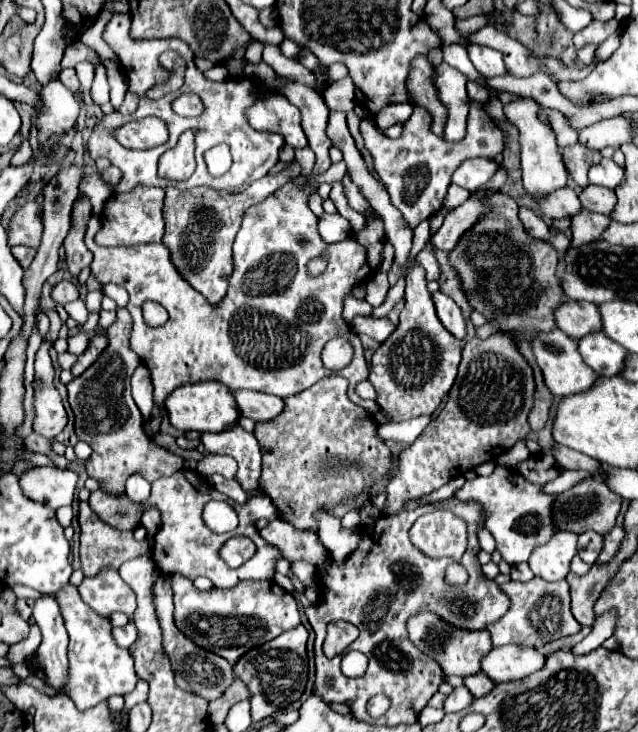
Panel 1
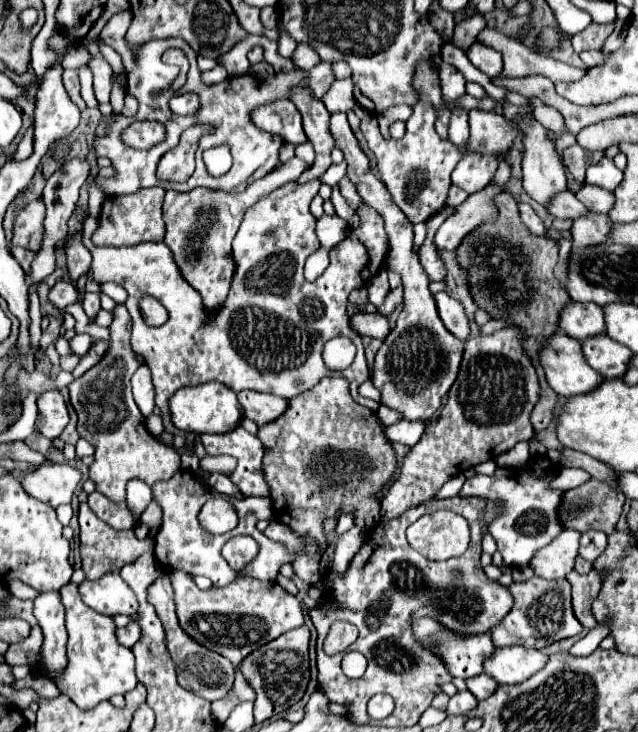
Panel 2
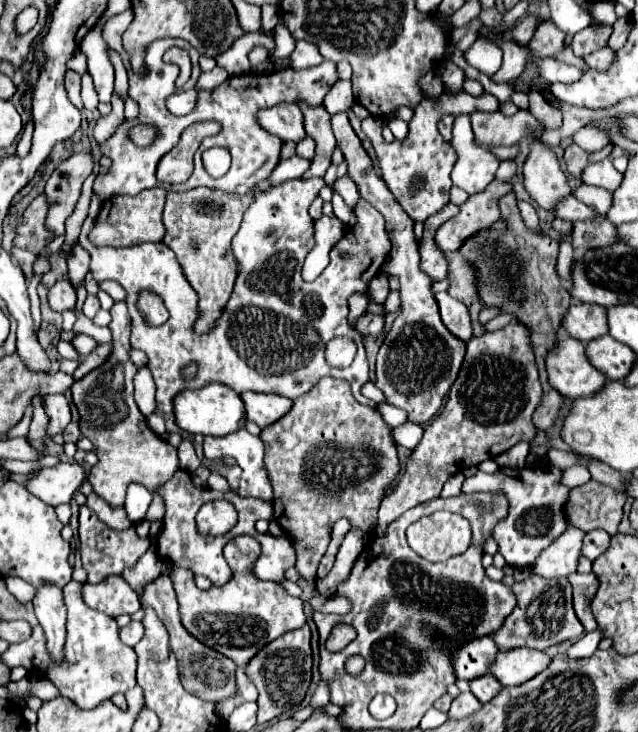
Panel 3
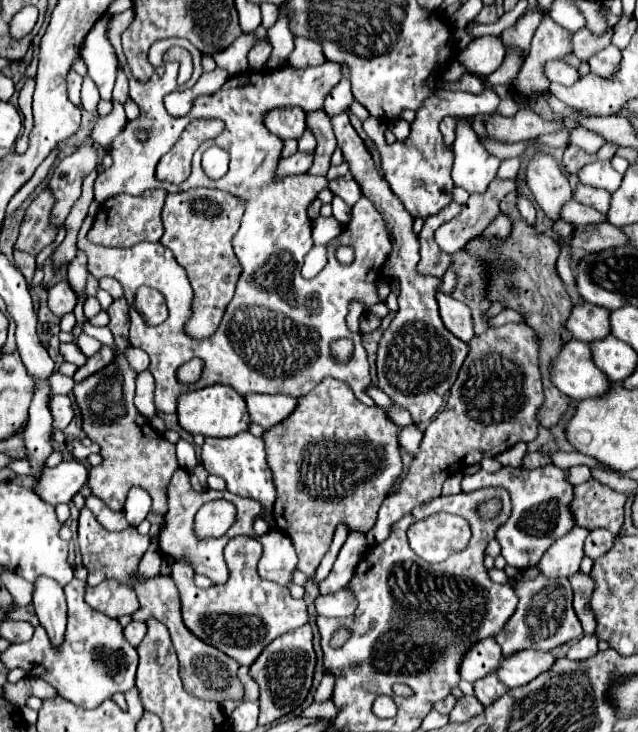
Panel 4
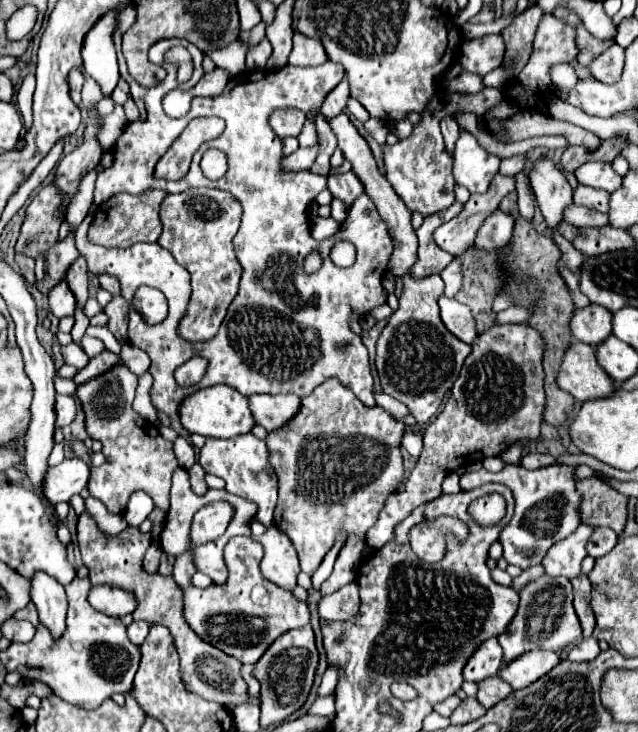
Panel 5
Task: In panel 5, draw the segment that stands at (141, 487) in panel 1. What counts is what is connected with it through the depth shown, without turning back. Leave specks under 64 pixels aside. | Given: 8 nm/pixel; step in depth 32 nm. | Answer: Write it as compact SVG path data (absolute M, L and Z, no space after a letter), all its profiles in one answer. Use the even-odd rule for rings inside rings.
M132 492L126 512L124 512L124 518L130 526L140 526L152 510L154 510L152 498L146 492Z

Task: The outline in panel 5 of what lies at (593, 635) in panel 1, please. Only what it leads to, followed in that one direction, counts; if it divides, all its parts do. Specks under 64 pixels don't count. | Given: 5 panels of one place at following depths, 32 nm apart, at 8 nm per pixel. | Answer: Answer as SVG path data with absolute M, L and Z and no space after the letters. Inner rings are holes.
M594 636L582 638L582 642L576 644L576 646L568 652L568 660L572 660L572 662L588 662L588 660L592 660L598 652L600 652L600 648L598 648L598 642L596 642Z

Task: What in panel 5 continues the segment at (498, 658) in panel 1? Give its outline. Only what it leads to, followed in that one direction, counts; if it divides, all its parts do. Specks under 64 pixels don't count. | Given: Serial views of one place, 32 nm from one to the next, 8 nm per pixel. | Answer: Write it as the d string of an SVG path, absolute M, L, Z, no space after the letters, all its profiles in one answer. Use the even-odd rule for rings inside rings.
M530 650L530 652L520 654L518 658L506 662L500 668L498 676L516 690L516 688L524 688L524 686L532 684L532 680L538 680L544 672L550 672L558 662L560 662L560 658L556 652Z

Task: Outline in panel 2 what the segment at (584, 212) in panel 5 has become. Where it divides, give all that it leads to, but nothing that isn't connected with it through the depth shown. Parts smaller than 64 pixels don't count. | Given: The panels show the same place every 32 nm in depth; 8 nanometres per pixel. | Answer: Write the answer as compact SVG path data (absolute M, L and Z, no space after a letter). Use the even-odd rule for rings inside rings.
M572 190L558 192L554 198L550 198L548 206L544 206L544 208L554 218L570 218L570 220L574 220L576 216L588 214L588 210L584 208L584 204L576 198L576 194Z

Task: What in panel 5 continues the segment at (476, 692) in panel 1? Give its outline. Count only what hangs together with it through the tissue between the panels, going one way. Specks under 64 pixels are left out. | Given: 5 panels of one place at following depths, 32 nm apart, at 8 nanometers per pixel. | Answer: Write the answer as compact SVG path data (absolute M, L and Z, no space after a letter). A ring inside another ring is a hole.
M490 676L490 678L482 680L482 682L478 682L476 698L484 708L490 708L492 704L496 704L504 696L508 696L508 692L512 692L512 688L508 684L504 684L498 676Z

